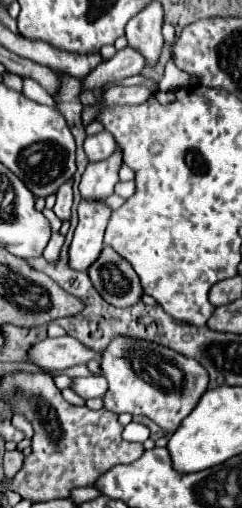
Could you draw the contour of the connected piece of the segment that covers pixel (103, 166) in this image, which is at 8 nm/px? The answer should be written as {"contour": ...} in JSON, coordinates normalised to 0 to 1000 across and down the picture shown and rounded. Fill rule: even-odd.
{"contour":[[[483,297],[467,309],[434,317],[368,321],[326,360],[335,388],[343,392],[442,392],[450,384],[467,384],[467,364],[492,356],[483,337],[492,337],[500,317],[508,317],[500,297]]]}

